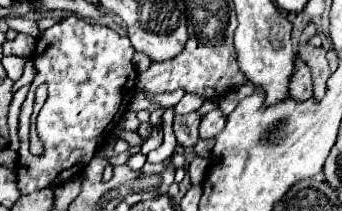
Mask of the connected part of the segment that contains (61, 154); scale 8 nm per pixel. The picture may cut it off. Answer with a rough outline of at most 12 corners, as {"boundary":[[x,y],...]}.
{"boundary":[[80,16],[38,38],[44,154],[20,142],[20,194],[94,158],[134,96],[126,36]]}

